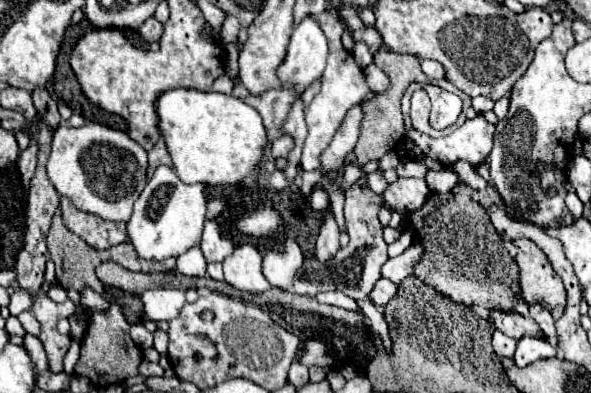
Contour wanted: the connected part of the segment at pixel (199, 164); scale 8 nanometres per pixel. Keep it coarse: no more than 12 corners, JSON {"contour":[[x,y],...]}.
{"contour":[[170,89],[156,107],[184,183],[260,193],[268,135],[232,95]]}

